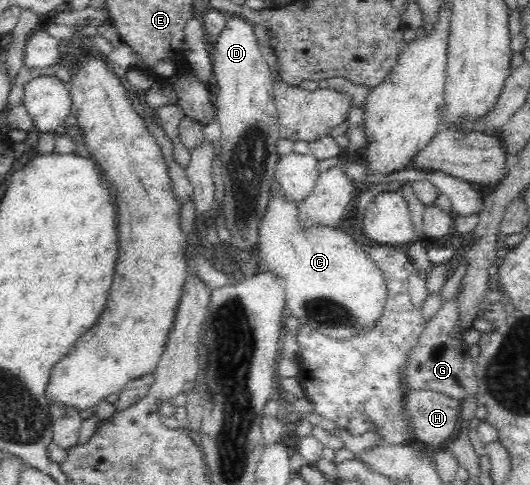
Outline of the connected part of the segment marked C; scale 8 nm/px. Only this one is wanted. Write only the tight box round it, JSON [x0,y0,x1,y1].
[258,189,387,339]

